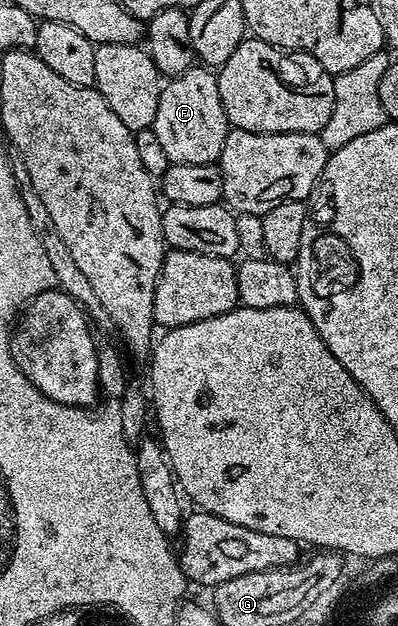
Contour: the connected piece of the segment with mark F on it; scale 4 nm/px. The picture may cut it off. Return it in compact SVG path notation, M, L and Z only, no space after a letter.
M194 64L176 78L167 79L163 83L158 112L150 128L162 143L169 163L215 163L226 144L230 129L228 117L222 108L222 96L218 96L216 74L203 65Z

